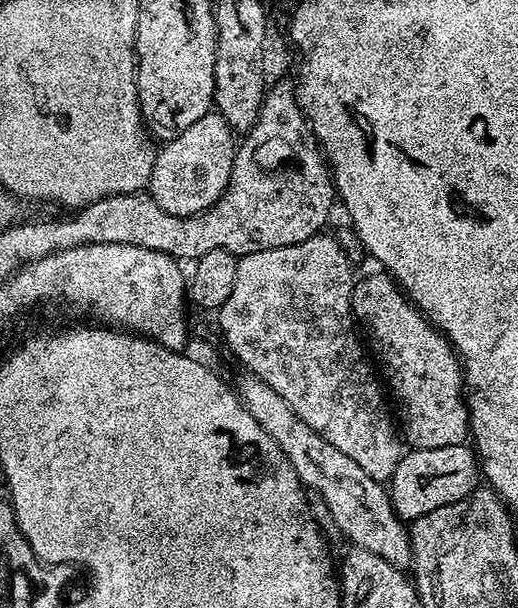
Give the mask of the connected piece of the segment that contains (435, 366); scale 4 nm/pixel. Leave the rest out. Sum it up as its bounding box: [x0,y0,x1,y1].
[351,271,470,450]

